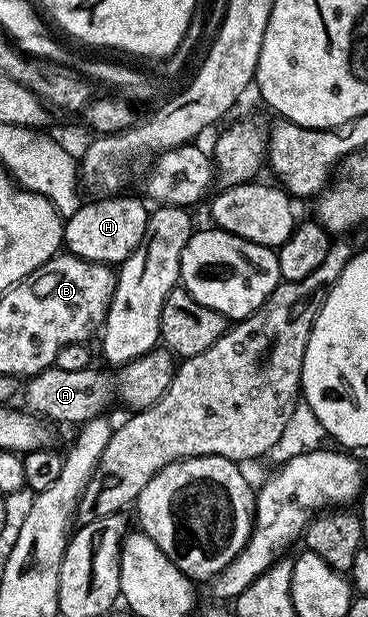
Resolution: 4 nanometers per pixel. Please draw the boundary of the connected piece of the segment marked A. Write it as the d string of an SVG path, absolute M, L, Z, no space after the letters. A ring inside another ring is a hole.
M156 346L141 358L122 365L115 380L107 372L98 372L95 366L85 370L61 370L57 367L46 368L43 372L34 373L28 384L21 388L22 407L36 416L59 424L75 424L82 426L86 420L104 415L108 410L107 403L114 398L115 392L123 399L127 410L138 410L153 406L165 390L169 390L169 382L175 377L177 360L166 347Z

